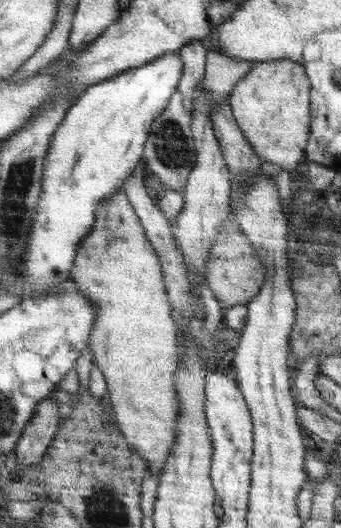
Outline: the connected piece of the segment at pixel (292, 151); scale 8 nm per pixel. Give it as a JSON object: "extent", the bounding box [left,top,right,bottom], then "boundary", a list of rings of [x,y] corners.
{"extent":[228,60,308,172],"boundary":[[[290,60],[256,62],[236,84],[228,106],[242,136],[262,162],[292,172],[308,136],[308,78],[306,70]]]}

